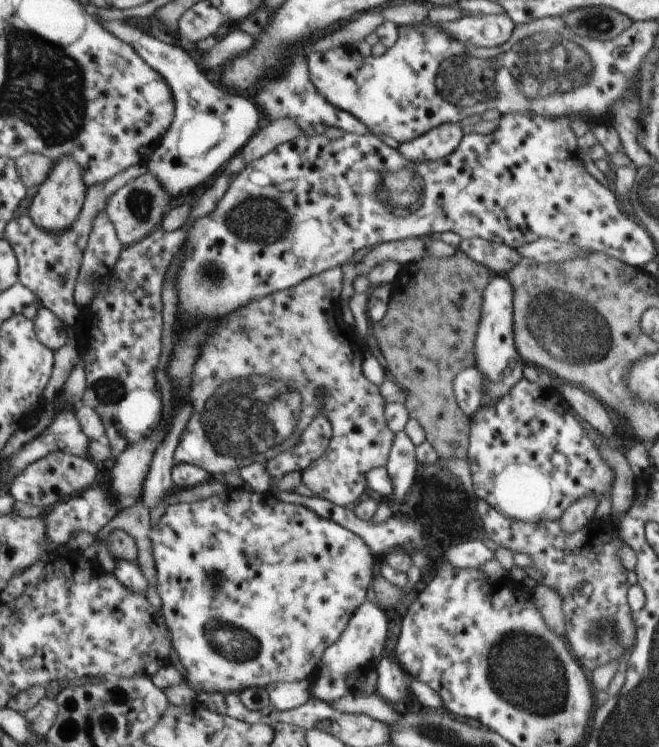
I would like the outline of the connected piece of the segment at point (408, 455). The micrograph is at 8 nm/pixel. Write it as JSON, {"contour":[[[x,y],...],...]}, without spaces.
{"contour":[[[397,431],[392,440],[391,454],[388,455],[388,463],[385,464],[388,475],[392,479],[392,496],[389,502],[394,511],[400,509],[402,498],[411,486],[414,472],[418,462],[414,455],[414,444],[405,432]]]}

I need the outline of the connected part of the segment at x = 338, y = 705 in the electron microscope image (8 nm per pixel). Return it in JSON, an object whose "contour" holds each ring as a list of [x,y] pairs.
{"contour":[[[348,692],[330,704],[337,712],[352,715],[365,715],[369,719],[382,722],[384,725],[396,723],[399,714],[395,713],[381,698],[374,695],[356,696]]]}

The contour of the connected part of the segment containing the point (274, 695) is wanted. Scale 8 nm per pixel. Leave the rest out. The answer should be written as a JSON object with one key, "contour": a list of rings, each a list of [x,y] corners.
{"contour":[[[306,679],[295,682],[280,682],[270,684],[266,689],[269,691],[273,706],[280,711],[288,711],[305,704],[311,696],[311,683]]]}

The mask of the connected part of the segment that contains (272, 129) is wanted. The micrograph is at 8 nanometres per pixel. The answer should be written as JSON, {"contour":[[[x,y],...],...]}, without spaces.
{"contour":[[[289,119],[264,123],[258,133],[242,148],[241,156],[247,165],[251,164],[301,134],[300,128]]]}

